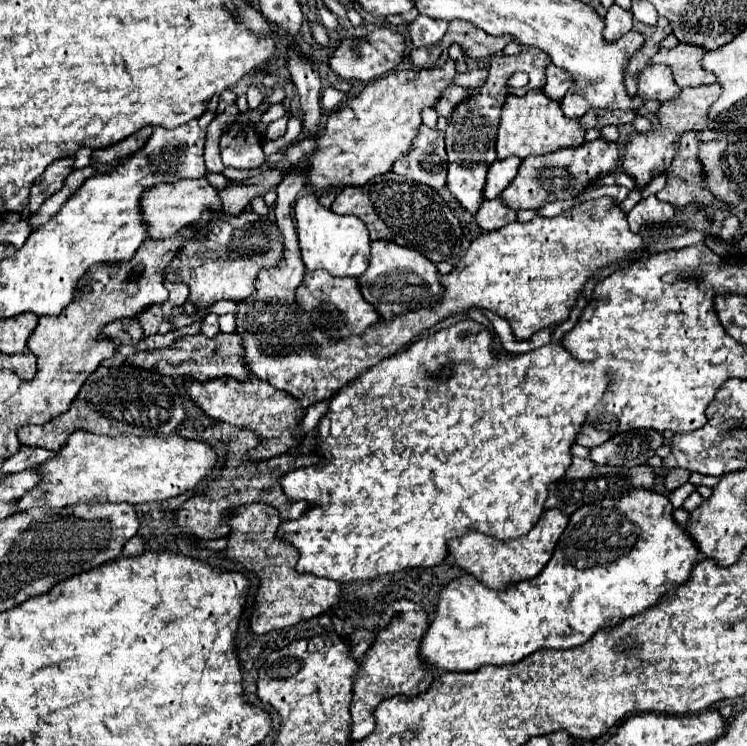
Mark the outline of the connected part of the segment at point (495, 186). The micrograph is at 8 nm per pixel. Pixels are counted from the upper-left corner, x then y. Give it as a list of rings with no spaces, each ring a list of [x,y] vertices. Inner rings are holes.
[[[506,157],[494,161],[486,177],[486,199],[498,197],[512,183],[512,179],[518,173],[518,167],[520,167],[518,157]]]

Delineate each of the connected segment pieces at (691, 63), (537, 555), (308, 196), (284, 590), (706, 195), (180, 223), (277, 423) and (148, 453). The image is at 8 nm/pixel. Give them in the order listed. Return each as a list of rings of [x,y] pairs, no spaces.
[[[678,43],[674,49],[660,49],[650,63],[666,63],[674,71],[674,79],[680,87],[698,87],[716,83],[716,75],[704,71],[702,57],[706,51],[700,45]]]
[[[546,509],[542,513],[540,521],[536,523],[536,527],[518,539],[500,541],[500,539],[488,537],[488,535],[482,535],[478,531],[470,531],[470,535],[452,539],[448,543],[448,551],[454,557],[458,567],[462,567],[470,575],[478,577],[478,581],[482,581],[486,587],[502,591],[508,585],[536,577],[544,569],[544,565],[552,557],[558,537],[566,529],[566,523],[568,523],[568,517],[562,515],[558,509]]]
[[[304,193],[294,203],[296,233],[306,269],[324,269],[336,277],[360,277],[368,269],[370,237],[366,225],[354,215],[336,215],[320,205],[314,193]]]
[[[252,503],[244,507],[236,507],[230,519],[230,537],[226,547],[226,557],[238,561],[248,571],[258,573],[260,577],[260,589],[256,593],[256,605],[252,611],[250,627],[254,633],[268,633],[274,629],[290,627],[306,619],[318,617],[326,613],[328,609],[336,607],[342,597],[342,583],[334,583],[332,579],[322,579],[312,573],[298,573],[296,571],[296,547],[282,537],[278,539],[278,527],[280,527],[280,515],[278,509],[266,505],[266,503]]]
[[[684,133],[678,145],[680,151],[668,169],[668,183],[658,193],[658,199],[672,203],[676,209],[682,209],[690,203],[706,207],[714,201],[714,195],[706,189],[706,173],[698,159],[698,133]]]
[[[182,179],[178,183],[162,183],[152,187],[142,195],[142,215],[146,215],[146,223],[150,223],[150,237],[154,241],[164,241],[174,237],[186,223],[194,223],[202,217],[202,213],[220,213],[222,201],[218,191],[206,179]]]
[[[254,377],[248,379],[246,383],[240,383],[236,379],[212,379],[212,381],[194,381],[190,379],[186,383],[188,395],[196,401],[198,407],[204,409],[204,413],[210,419],[226,421],[230,425],[238,425],[244,429],[254,431],[260,435],[262,443],[254,451],[252,459],[268,459],[274,455],[282,455],[294,447],[294,431],[300,425],[304,417],[304,409],[296,397],[292,397],[286,391],[280,391],[272,387],[270,383]]]
[[[74,431],[66,445],[58,451],[58,455],[38,469],[42,471],[42,483],[28,491],[20,503],[18,511],[26,511],[32,507],[66,507],[82,501],[112,501],[112,503],[148,503],[148,501],[162,501],[176,495],[182,495],[190,489],[196,489],[214,469],[218,455],[212,445],[206,441],[184,439],[180,435],[170,437],[106,437],[96,435],[90,431]]]

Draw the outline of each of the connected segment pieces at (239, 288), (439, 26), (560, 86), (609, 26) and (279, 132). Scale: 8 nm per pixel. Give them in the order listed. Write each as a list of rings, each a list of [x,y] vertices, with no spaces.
[[[246,209],[240,215],[226,215],[226,219],[212,219],[206,225],[206,233],[196,233],[192,239],[188,239],[182,249],[176,253],[176,257],[168,263],[164,277],[172,283],[186,283],[190,289],[188,301],[194,303],[196,311],[212,307],[216,301],[230,299],[230,301],[242,301],[256,293],[256,281],[260,271],[268,271],[278,267],[278,263],[284,261],[284,245],[282,245],[282,233],[278,231],[278,225],[272,219],[266,219],[266,215],[256,215],[254,211]]]
[[[418,15],[416,21],[412,21],[408,25],[408,33],[410,33],[410,39],[414,41],[414,45],[420,49],[420,47],[432,47],[436,41],[440,41],[446,33],[446,27],[448,27],[446,21]]]
[[[552,63],[546,67],[546,85],[544,91],[546,95],[550,95],[550,99],[562,99],[562,95],[570,89],[572,79],[570,75],[566,75],[566,71],[562,71],[560,67],[554,67]]]
[[[612,5],[606,13],[606,29],[604,29],[604,39],[614,41],[618,39],[622,33],[632,29],[632,11],[630,9],[622,9],[620,5]]]
[[[284,116],[270,123],[265,131],[264,137],[266,140],[276,140],[282,137],[287,130],[288,117]]]

